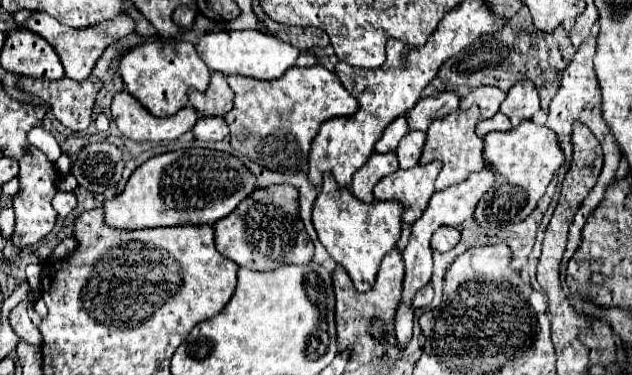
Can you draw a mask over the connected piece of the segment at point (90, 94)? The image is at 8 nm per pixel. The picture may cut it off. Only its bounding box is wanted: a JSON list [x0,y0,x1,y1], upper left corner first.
[17,76,103,132]

